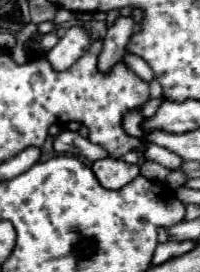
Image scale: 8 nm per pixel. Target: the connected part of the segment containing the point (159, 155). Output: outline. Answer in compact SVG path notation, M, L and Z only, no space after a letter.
M149 143L149 147L145 149L143 157L145 157L147 161L155 161L155 163L167 167L167 169L179 169L179 167L183 165L183 159L181 159L179 155L171 153L169 149L165 149L165 147L161 147L161 145L155 145L155 143Z

